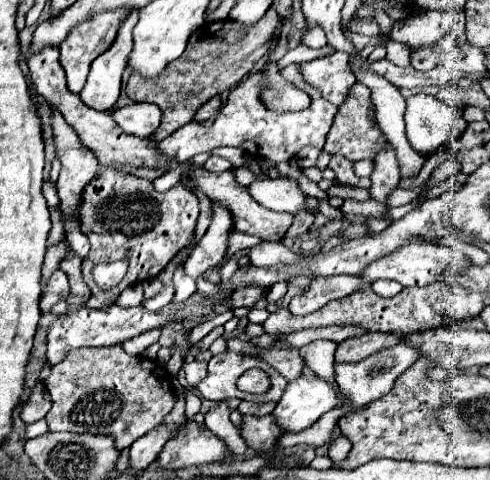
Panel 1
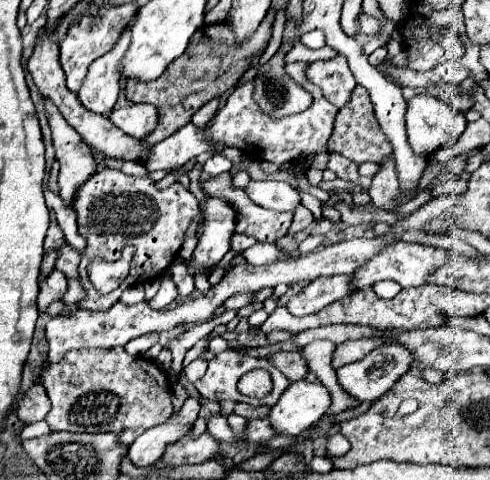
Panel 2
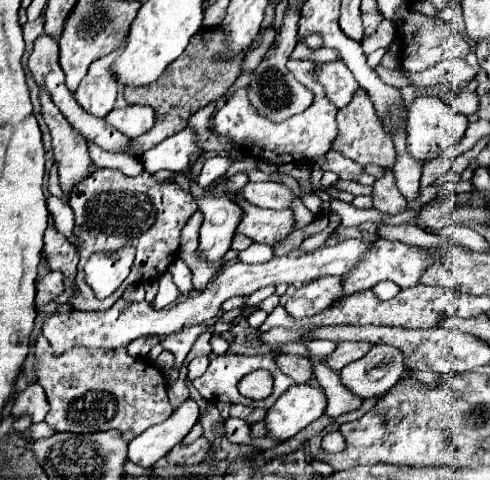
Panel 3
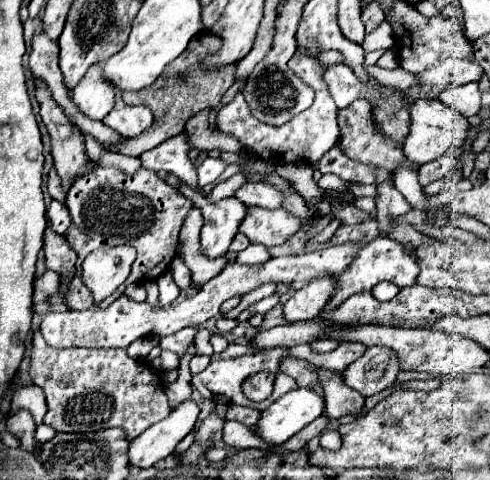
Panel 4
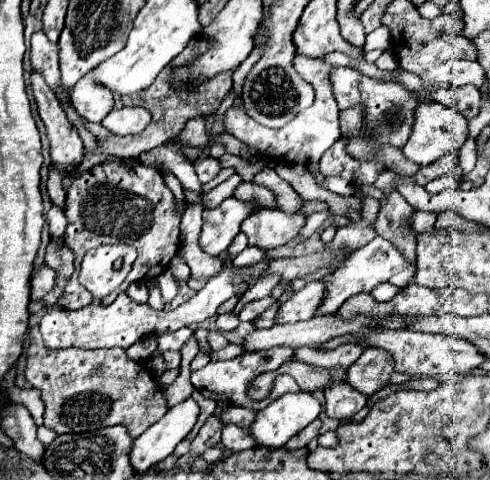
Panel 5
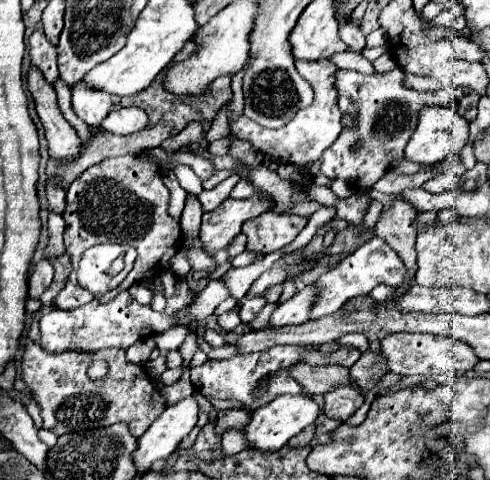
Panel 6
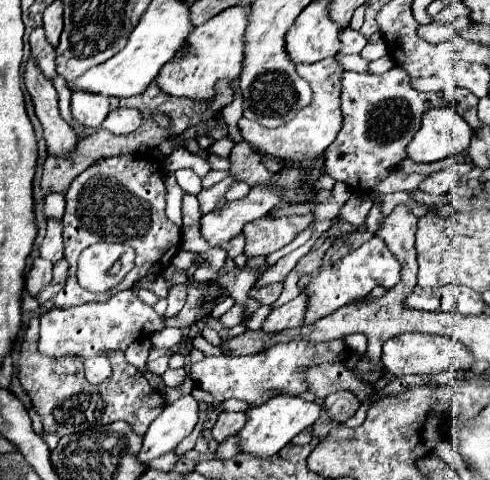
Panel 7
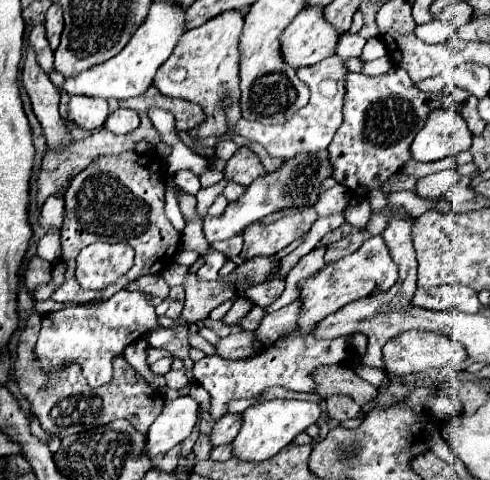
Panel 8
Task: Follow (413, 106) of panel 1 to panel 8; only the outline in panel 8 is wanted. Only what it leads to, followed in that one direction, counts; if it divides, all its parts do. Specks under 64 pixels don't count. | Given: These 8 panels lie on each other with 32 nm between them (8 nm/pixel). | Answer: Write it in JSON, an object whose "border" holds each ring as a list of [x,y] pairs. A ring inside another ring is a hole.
{"border":[[[432,110],[426,124],[416,134],[410,154],[418,162],[434,162],[448,156],[458,156],[468,150],[472,132],[464,118],[454,110]]]}

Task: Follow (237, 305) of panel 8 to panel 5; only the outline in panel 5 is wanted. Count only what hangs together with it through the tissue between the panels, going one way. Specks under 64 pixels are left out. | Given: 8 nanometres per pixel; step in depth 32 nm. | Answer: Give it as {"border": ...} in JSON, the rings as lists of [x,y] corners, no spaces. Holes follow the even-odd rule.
{"border":[[[222,314],[222,316],[218,316],[218,320],[216,320],[216,326],[218,326],[218,330],[222,330],[222,332],[230,332],[230,330],[234,330],[238,324],[240,324],[238,316],[230,316],[230,314]]]}

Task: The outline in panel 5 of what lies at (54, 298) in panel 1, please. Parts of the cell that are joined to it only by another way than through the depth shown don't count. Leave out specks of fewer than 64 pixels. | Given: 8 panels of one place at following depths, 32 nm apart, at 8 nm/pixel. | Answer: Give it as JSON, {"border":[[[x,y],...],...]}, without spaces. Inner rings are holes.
{"border":[[[42,266],[40,272],[34,272],[32,276],[32,300],[34,302],[40,302],[44,298],[44,294],[48,294],[52,288],[54,288],[54,282],[56,280],[56,272]]]}

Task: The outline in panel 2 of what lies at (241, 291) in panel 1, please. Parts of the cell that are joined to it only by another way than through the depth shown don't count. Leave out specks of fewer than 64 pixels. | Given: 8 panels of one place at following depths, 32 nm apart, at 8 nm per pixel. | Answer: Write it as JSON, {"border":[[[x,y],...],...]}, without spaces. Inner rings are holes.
{"border":[[[240,292],[240,294],[234,294],[234,296],[230,296],[230,298],[224,302],[224,308],[226,308],[226,310],[238,310],[238,308],[242,308],[242,306],[248,306],[248,304],[252,304],[254,294],[256,294],[256,292]]]}

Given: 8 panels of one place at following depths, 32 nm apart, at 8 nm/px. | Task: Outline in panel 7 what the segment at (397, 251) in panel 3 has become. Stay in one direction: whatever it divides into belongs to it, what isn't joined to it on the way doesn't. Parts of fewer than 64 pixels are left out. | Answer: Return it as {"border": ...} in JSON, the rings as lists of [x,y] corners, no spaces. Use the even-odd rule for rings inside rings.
{"border":[[[374,236],[374,240],[368,240],[358,250],[346,254],[340,262],[328,266],[326,270],[322,270],[318,274],[318,278],[314,278],[308,284],[310,300],[308,300],[308,312],[306,312],[304,322],[310,324],[312,320],[324,318],[324,316],[332,314],[334,310],[338,310],[340,306],[353,302],[354,299],[367,297],[375,286],[381,285],[390,289],[400,282],[401,274],[402,264],[390,252],[390,248],[384,244],[384,240]]]}

